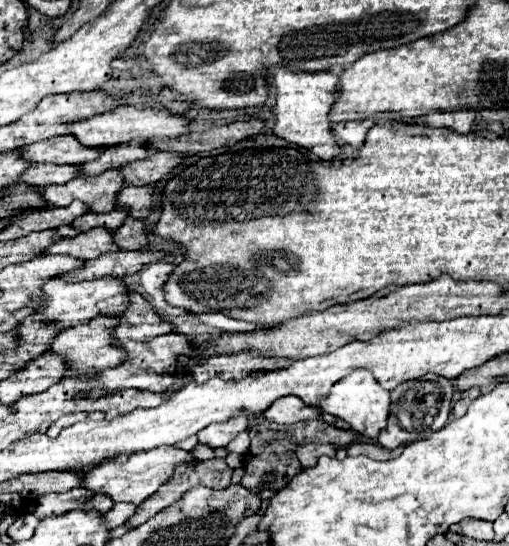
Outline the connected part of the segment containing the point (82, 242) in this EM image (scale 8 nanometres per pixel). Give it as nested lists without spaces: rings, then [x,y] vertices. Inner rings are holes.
[[[92,228],[88,232],[80,232],[74,238],[60,238],[48,246],[44,254],[68,254],[80,260],[90,260],[112,250],[118,250],[118,246],[114,246],[110,232],[106,228]]]

